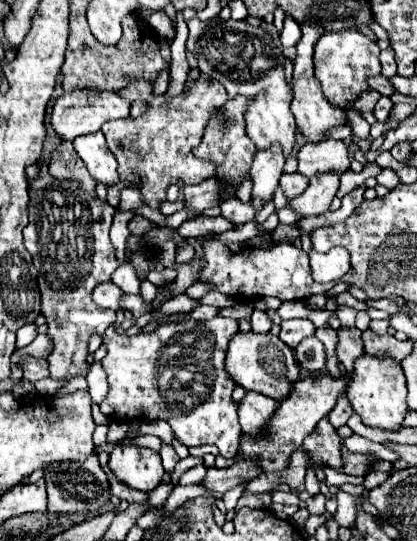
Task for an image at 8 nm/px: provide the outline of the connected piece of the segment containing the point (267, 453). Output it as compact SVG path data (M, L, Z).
M330 374L308 376L296 382L296 394L280 402L280 410L276 410L276 418L272 418L272 426L268 426L268 442L252 442L252 438L244 434L240 446L242 458L248 458L248 454L258 454L258 458L264 458L266 472L284 472L290 464L292 452L298 450L304 436L308 436L318 426L318 422L330 414L330 410L336 406L336 400L344 394L346 386L348 386L348 376L334 378Z

